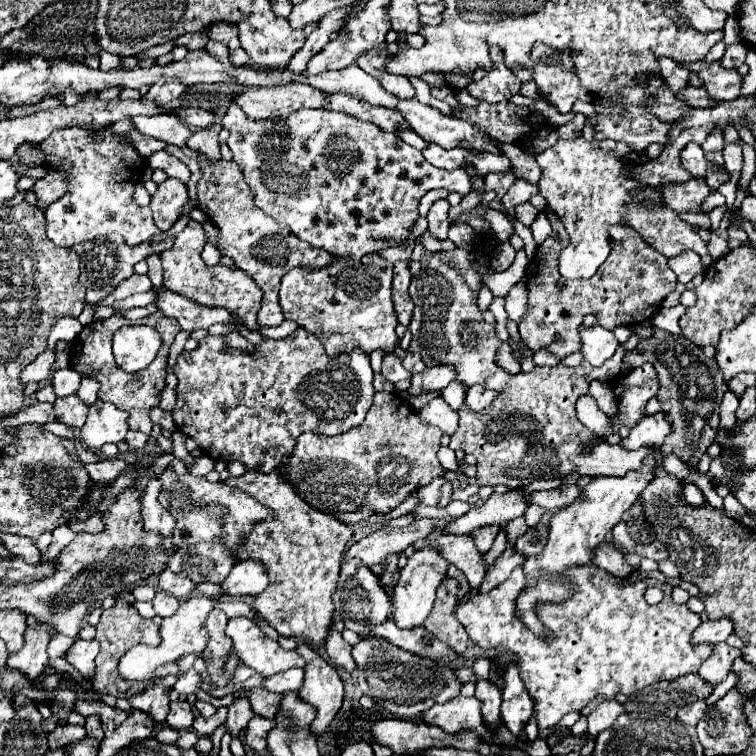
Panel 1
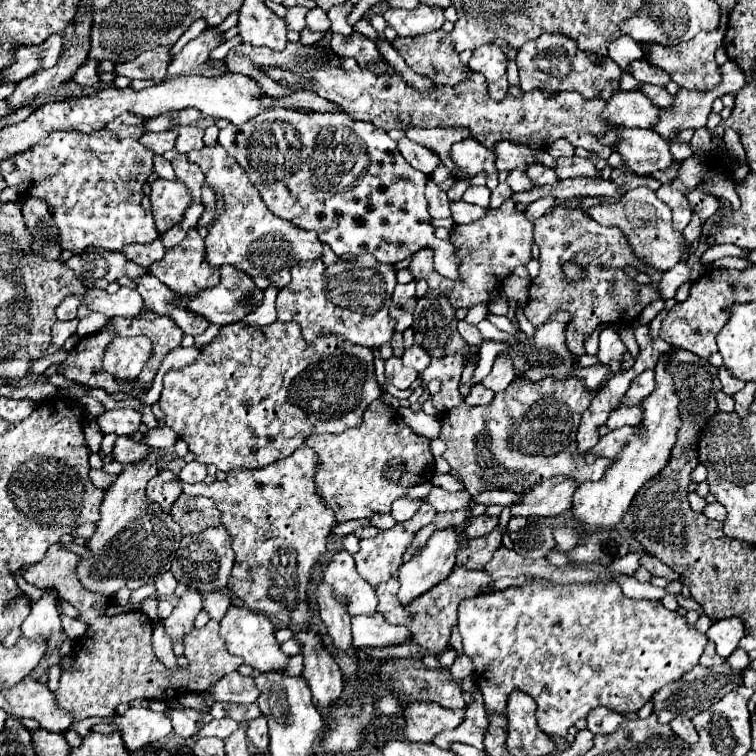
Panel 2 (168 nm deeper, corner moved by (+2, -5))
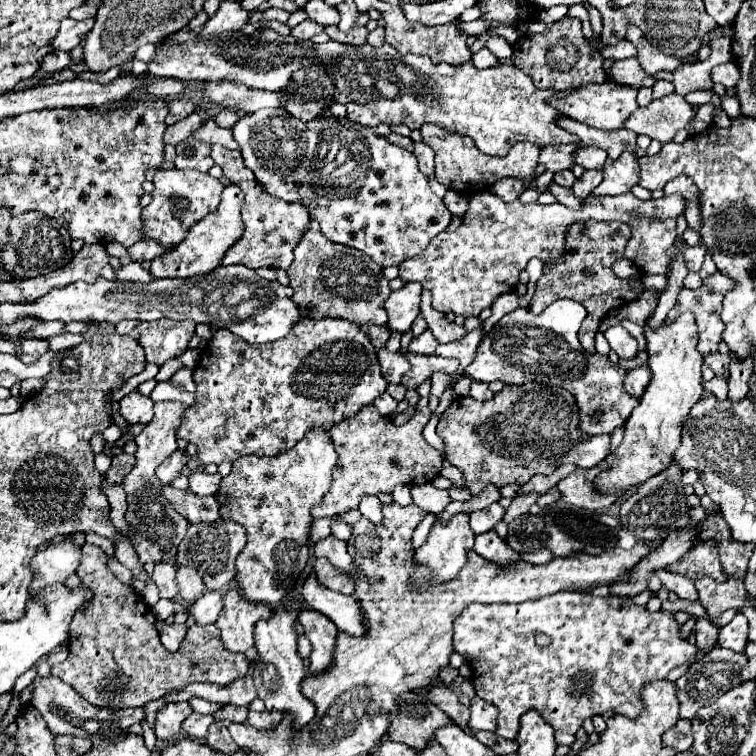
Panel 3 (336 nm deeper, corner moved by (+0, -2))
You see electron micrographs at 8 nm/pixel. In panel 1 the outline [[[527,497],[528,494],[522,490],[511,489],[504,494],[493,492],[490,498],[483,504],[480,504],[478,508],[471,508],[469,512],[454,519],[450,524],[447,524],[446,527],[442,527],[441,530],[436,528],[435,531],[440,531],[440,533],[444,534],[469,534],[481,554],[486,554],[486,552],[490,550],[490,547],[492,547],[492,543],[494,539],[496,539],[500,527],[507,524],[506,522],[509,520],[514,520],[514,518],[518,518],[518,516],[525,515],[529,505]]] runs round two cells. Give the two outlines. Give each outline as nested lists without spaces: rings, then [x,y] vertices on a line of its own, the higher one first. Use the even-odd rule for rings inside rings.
[[[511,489],[504,494],[493,492],[490,498],[488,498],[483,504],[480,504],[478,508],[471,508],[469,512],[454,519],[450,524],[447,524],[446,527],[442,527],[441,530],[436,528],[435,531],[440,531],[440,533],[444,534],[470,535],[470,532],[473,532],[475,528],[486,527],[489,524],[497,524],[498,526],[505,525],[509,520],[514,520],[514,518],[518,518],[518,516],[525,515],[529,505],[527,497],[528,494],[522,490]]]
[[[489,524],[486,527],[475,528],[473,532],[470,532],[470,536],[475,542],[476,548],[481,552],[481,554],[486,554],[490,547],[492,547],[492,543],[494,539],[496,539],[496,535],[498,535],[498,531],[501,526],[497,524]]]

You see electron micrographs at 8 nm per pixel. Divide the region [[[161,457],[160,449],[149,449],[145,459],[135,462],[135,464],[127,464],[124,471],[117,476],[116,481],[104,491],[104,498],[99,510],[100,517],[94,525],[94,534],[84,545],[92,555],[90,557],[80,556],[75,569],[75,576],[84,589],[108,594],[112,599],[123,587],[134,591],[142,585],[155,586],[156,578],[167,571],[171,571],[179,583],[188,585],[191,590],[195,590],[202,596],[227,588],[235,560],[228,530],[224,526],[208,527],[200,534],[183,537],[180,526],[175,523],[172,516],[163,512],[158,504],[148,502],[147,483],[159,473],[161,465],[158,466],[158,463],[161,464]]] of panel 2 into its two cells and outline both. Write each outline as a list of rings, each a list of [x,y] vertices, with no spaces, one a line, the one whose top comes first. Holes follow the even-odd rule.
[[[149,449],[145,459],[127,464],[104,491],[94,534],[84,545],[92,555],[80,556],[75,569],[75,576],[84,589],[108,594],[112,599],[123,587],[134,591],[142,585],[155,586],[160,574],[171,571],[171,563],[183,539],[181,528],[169,513],[163,512],[158,504],[148,502],[147,498],[147,483],[159,473],[161,457],[160,449]]]
[[[224,526],[208,527],[197,535],[183,537],[176,552],[175,560],[171,563],[171,572],[179,583],[184,583],[202,596],[208,593],[220,592],[227,588],[235,554],[231,546],[231,537]]]

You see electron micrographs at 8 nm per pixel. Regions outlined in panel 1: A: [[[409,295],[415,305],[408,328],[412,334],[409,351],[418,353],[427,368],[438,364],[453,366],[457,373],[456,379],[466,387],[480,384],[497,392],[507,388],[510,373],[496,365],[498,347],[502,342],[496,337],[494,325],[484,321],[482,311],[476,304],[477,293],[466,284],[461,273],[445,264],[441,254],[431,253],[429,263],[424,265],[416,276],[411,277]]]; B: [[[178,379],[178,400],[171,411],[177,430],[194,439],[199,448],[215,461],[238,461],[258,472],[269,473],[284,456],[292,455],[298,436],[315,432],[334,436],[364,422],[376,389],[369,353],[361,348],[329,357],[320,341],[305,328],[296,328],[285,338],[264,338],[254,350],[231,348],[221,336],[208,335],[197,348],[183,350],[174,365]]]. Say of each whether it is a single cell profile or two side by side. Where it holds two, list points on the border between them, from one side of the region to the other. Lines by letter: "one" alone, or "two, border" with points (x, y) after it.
A: one
B: one

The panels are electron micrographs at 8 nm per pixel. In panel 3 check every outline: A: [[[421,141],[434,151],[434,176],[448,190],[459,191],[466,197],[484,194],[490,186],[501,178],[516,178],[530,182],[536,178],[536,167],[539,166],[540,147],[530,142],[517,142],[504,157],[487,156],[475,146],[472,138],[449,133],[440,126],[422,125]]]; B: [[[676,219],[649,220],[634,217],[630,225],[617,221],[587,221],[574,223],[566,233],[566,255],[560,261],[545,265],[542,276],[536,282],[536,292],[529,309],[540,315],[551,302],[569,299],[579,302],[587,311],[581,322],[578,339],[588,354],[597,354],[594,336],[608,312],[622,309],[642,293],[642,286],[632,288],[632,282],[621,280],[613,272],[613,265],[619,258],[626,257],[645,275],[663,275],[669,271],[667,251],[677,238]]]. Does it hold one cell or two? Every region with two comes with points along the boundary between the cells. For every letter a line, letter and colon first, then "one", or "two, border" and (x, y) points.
A: one
B: two, border (629, 225), (631, 233), (626, 240), (624, 256)

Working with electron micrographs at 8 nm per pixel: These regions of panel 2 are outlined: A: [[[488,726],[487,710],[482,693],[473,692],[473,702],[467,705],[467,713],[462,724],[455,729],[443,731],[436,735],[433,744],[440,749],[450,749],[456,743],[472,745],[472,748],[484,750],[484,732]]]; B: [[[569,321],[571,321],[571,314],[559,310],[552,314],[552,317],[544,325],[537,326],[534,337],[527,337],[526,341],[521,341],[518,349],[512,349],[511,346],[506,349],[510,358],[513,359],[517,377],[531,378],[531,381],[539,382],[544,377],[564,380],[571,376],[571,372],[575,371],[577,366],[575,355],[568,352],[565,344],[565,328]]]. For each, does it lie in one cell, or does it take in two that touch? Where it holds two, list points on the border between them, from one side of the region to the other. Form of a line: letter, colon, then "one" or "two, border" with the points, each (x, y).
A: one
B: one

